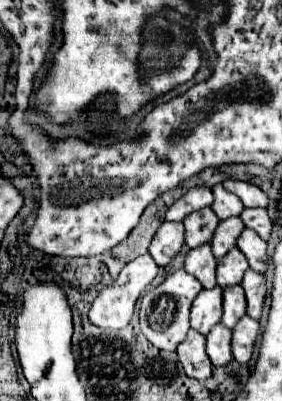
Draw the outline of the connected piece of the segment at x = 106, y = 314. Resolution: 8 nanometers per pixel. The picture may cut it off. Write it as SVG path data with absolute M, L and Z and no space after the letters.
M140 255L134 261L130 261L122 269L122 273L118 275L118 279L110 287L102 289L100 295L94 299L90 315L88 315L90 321L94 325L102 327L102 329L122 329L122 327L126 327L130 323L130 319L132 319L134 305L136 305L140 293L146 289L148 283L152 283L152 279L156 277L156 273L158 273L158 265L156 265L156 261L150 255Z

